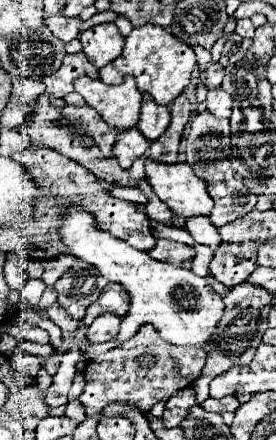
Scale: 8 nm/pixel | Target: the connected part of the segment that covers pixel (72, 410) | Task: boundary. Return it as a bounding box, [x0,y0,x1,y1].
[66,401,86,421]

